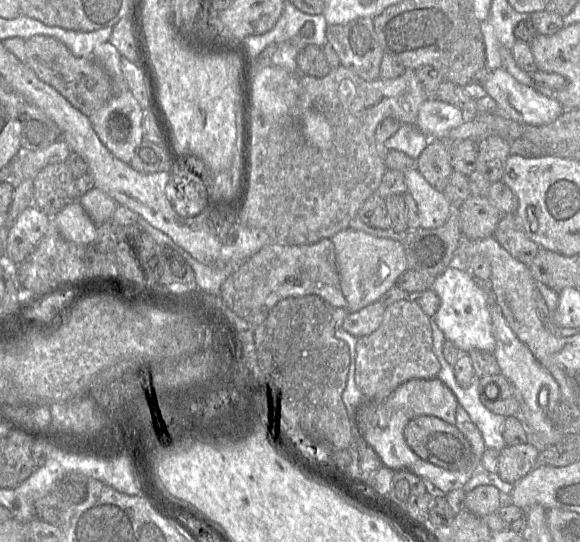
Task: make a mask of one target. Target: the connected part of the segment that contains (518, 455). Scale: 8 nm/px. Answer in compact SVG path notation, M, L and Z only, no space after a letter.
M527 442L518 445L506 445L499 451L498 474L500 478L516 484L537 464L540 450Z

